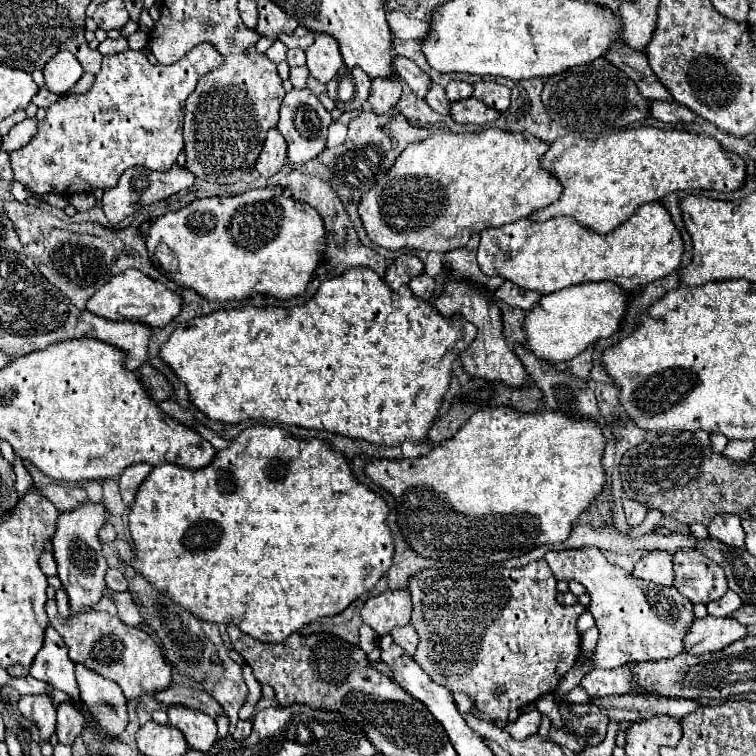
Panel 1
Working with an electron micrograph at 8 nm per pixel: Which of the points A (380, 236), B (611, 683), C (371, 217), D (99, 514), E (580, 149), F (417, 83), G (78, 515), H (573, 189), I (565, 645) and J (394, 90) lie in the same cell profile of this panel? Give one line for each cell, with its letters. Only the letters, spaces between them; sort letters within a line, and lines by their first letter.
A C
B
D G
E H
F
I
J

